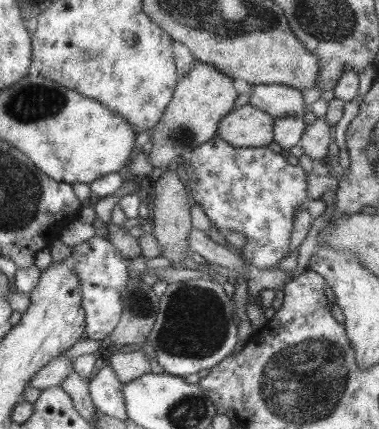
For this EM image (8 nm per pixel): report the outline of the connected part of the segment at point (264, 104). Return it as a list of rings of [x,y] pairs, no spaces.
[[[254,84],[249,90],[247,103],[274,118],[305,115],[305,99],[301,90],[279,84]]]

